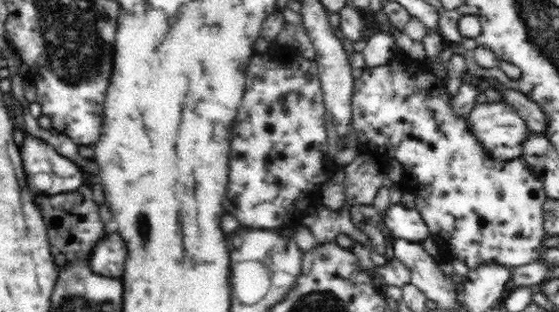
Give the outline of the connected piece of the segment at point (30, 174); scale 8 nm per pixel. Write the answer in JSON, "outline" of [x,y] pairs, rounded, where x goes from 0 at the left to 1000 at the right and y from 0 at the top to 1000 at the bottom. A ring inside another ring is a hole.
{"outline":[[[47,426],[43,452],[36,465],[36,497],[41,516],[47,580],[55,599],[59,622],[88,619],[102,625],[107,619],[131,615],[145,593],[156,583],[152,548],[138,532],[136,522],[113,503],[91,465],[84,462],[77,446]]]}

